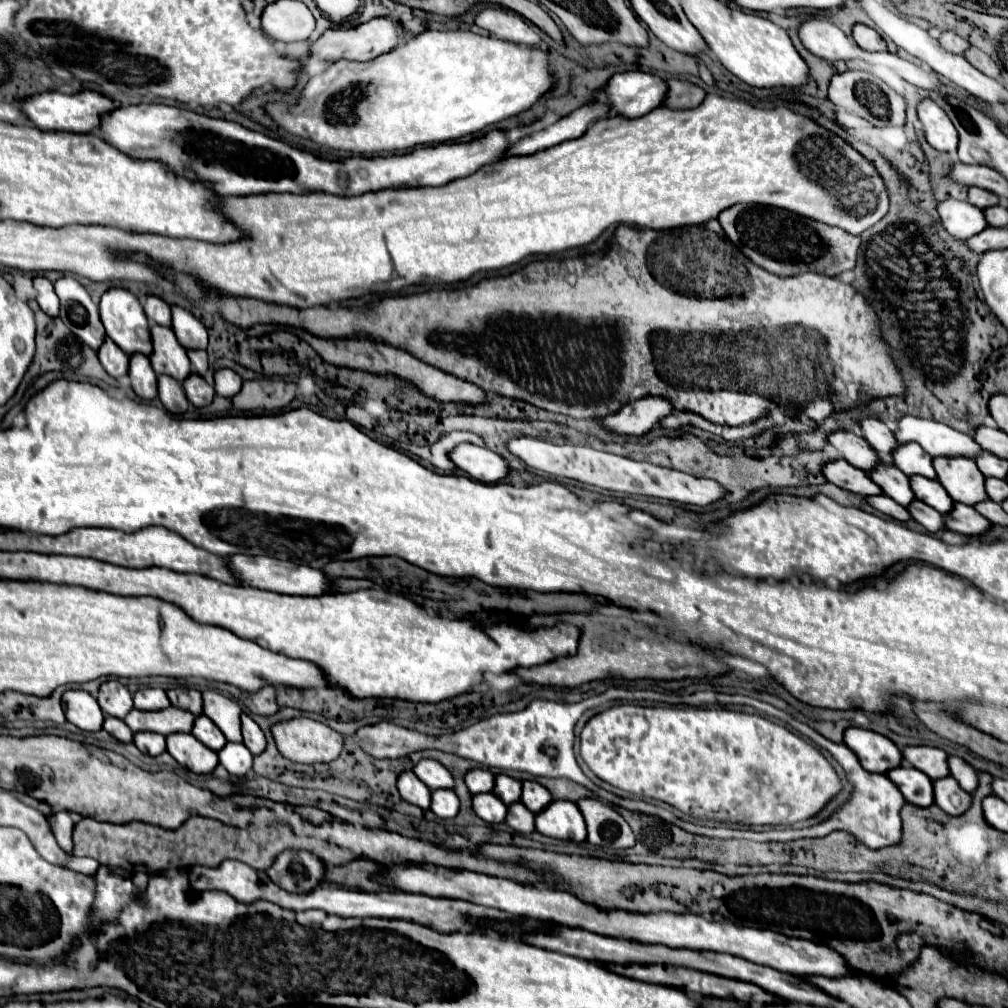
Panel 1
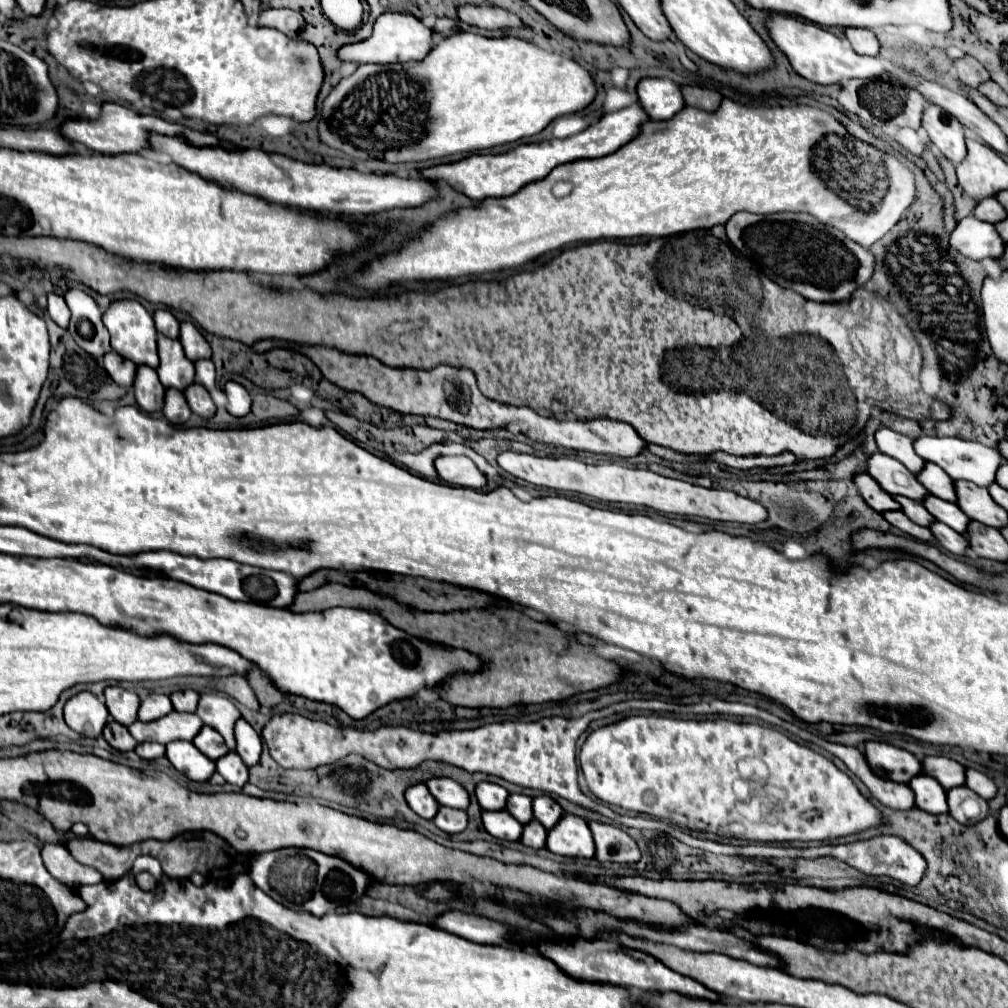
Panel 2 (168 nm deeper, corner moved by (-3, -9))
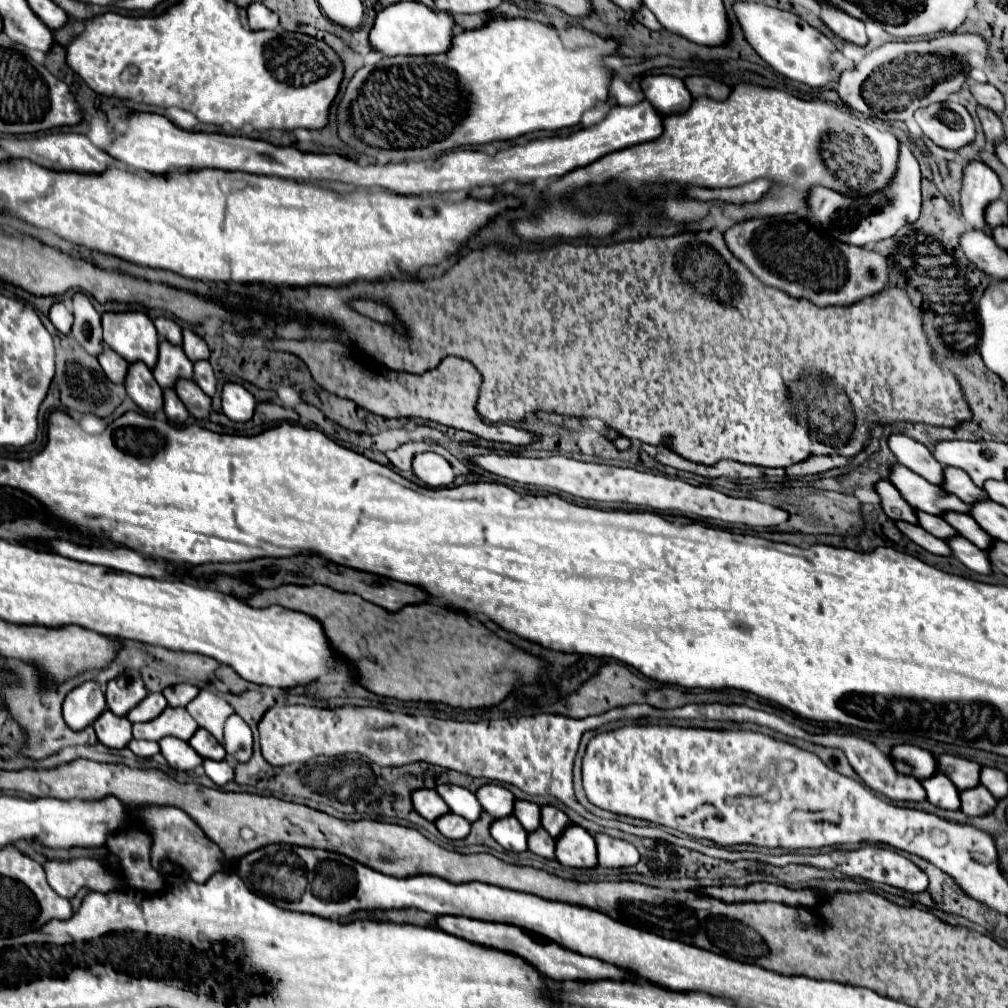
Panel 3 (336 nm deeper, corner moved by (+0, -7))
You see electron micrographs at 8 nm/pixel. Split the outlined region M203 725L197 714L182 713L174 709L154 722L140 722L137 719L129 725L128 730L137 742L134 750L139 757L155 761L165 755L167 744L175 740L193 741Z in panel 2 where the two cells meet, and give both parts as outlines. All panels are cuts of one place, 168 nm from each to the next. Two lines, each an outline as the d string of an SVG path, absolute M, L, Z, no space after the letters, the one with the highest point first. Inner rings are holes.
M174 709L154 722L140 722L137 719L129 725L128 730L137 743L158 742L167 745L175 740L193 741L203 725L197 714L182 713Z
M143 742L137 743L134 750L141 759L155 761L155 759L165 755L166 745L159 744L158 742Z

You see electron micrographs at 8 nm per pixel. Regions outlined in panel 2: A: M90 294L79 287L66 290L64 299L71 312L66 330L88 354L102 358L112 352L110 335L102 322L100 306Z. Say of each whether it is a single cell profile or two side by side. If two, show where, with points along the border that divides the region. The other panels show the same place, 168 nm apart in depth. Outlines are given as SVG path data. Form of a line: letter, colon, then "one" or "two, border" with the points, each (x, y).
A: one

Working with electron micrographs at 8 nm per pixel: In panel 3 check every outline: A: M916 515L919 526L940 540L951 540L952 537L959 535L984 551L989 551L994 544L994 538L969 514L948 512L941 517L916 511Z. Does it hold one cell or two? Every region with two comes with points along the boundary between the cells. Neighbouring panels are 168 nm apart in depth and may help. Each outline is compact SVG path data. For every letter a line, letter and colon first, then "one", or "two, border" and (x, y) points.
A: two, border (940, 517), (950, 525), (958, 534)

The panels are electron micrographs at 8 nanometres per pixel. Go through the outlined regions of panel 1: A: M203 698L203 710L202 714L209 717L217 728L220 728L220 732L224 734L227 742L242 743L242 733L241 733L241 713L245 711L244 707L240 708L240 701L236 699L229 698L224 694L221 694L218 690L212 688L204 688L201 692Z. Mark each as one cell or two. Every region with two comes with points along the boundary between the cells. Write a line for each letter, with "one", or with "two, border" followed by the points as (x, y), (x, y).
A: one

